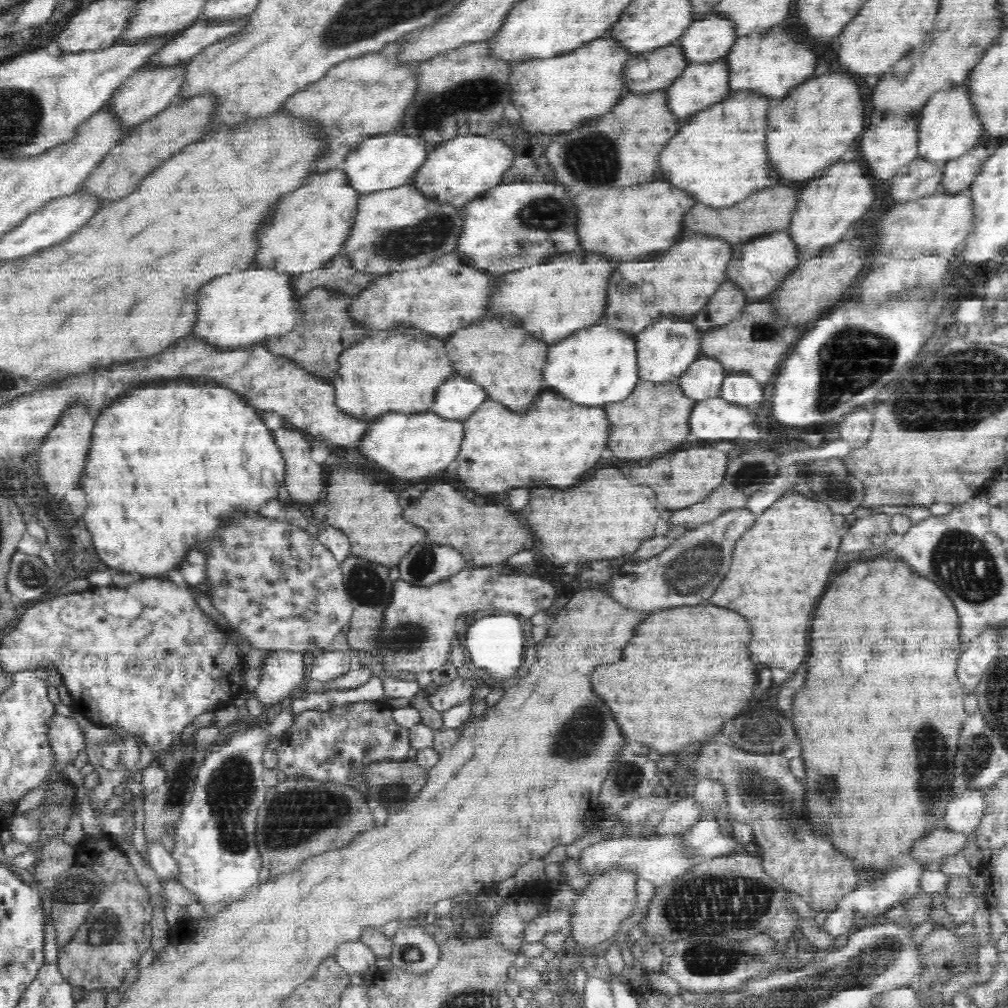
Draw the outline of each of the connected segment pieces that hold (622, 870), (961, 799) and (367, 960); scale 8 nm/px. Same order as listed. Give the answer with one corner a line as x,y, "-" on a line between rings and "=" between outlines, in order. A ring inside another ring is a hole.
612,864
598,875
591,876
588,886
581,890
571,907
572,916
567,925
567,932
573,935
575,942
584,948
584,954
590,954
596,944
605,944
615,939
614,935
619,929
621,922
632,915
637,905
636,884
640,878
637,870
=
966,788
964,792
956,794
946,812
943,825
945,828
960,832
973,832
986,814
986,790
982,788
=
361,939
342,943
335,957
350,975
368,972
370,968
376,966
378,959
372,947
362,942

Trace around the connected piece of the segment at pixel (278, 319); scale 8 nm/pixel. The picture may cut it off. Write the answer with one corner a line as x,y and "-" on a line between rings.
252,266
242,272
214,278
212,282
204,284
198,290
198,312
196,312
196,324
194,324
192,334
216,348
234,349
238,346
245,347
246,344
262,344
264,339
280,336
296,328
301,314
298,313
295,298
290,293
289,276
281,272
274,272
274,270
262,270
258,266

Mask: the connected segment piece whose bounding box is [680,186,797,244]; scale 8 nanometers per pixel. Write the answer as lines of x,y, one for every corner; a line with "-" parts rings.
782,186
782,190
780,188
776,188
776,190
764,188
764,190
756,190
746,200
724,208
712,208
696,204
680,218
680,228
681,230
682,228
690,230
692,234
702,234
702,236
726,240
728,244
738,244
738,242
751,240
752,236
756,237
766,232
786,231
796,205
794,188
786,188
786,186

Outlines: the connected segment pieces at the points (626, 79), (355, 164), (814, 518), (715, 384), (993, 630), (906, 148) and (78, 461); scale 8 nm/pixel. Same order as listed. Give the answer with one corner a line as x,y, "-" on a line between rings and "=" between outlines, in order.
672,44
631,55
622,66
622,86
625,93
665,90
687,64
680,47
=
384,133
366,137
356,144
341,166
350,188
362,195
387,188
408,185
414,172
422,166
429,146
406,134
=
788,492
766,511
761,512
756,524
738,540
730,570
714,592
712,604
734,608
748,620
752,628
750,654
758,662
794,672
808,660
810,620
822,592
828,586
832,566
838,556
840,540
843,538
838,531
838,526
833,523
833,512
827,504
802,493
=
698,356
677,379
684,396
695,401
718,397
726,371
716,359
=
994,622
990,624
984,632
980,632
976,638
968,642
968,650
960,654
958,660
958,678
962,684
972,692
976,684
980,682
984,670
988,668
990,660
999,654
998,644
999,634
1004,628
1004,622
=
894,113
888,116
884,122
874,122
878,126
870,126
864,130
858,158
865,169
865,174
874,182
894,178
909,166
917,157
918,151
918,129
916,129
916,119
906,119
902,113
=
74,407
62,415
60,422
54,427
54,430
50,432
45,443
41,444
37,458
37,474
40,480
44,482
44,486
46,486
46,494
52,496
54,500
64,500
67,492
77,489
78,486
80,486
80,480
78,480
78,478
84,474
86,468
94,427
95,422
92,421
92,417
88,415
88,411
84,411
82,407

